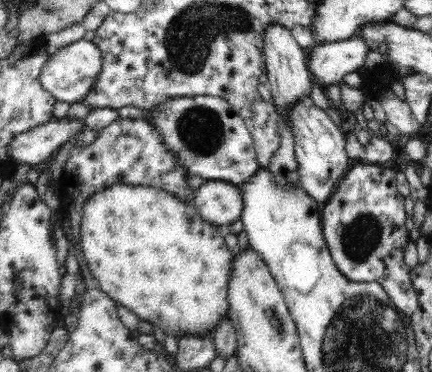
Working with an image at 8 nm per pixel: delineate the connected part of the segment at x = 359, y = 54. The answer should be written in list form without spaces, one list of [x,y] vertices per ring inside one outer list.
[[[352,35],[334,42],[315,44],[308,52],[307,68],[312,82],[328,88],[345,74],[360,72],[370,50],[365,38]]]

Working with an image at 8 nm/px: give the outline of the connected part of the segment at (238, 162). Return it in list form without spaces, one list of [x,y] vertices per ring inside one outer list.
[[[207,95],[166,98],[154,106],[144,109],[142,119],[157,130],[159,140],[166,150],[173,153],[175,160],[186,171],[188,177],[198,176],[204,180],[223,180],[238,187],[260,167],[251,134],[244,121],[224,99]]]

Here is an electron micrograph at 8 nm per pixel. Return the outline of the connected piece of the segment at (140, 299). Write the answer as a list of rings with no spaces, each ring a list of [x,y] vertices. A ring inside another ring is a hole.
[[[114,183],[110,187],[96,189],[94,192],[91,192],[87,196],[85,203],[82,204],[79,247],[81,248],[85,265],[95,278],[95,285],[102,289],[102,292],[105,292],[115,303],[124,305],[132,310],[141,320],[148,320],[152,326],[162,328],[164,334],[179,334],[182,337],[188,333],[213,333],[220,317],[227,314],[226,287],[231,271],[233,251],[226,247],[224,237],[225,232],[202,219],[190,202],[171,195],[164,189],[154,189],[148,185],[130,186],[124,183]]]

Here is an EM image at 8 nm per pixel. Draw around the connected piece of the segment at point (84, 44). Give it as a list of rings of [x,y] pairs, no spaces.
[[[84,37],[71,43],[62,45],[55,53],[47,56],[46,62],[42,65],[39,77],[40,85],[50,97],[58,102],[68,104],[78,103],[82,96],[88,94],[88,90],[94,86],[96,75],[101,67],[101,52],[92,42]]]

